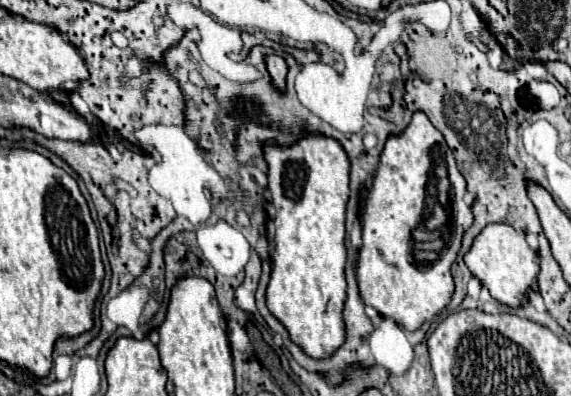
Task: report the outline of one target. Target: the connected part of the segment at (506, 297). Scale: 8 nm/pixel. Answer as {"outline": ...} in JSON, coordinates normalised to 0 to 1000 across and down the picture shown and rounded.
{"outline":[[[862,563],[848,573],[844,588],[830,604],[830,619],[820,644],[813,644],[813,664],[872,765],[897,780],[914,775],[925,750],[925,735],[942,725],[939,705],[946,669],[939,664],[939,644],[925,624],[921,598],[883,563]]]}

